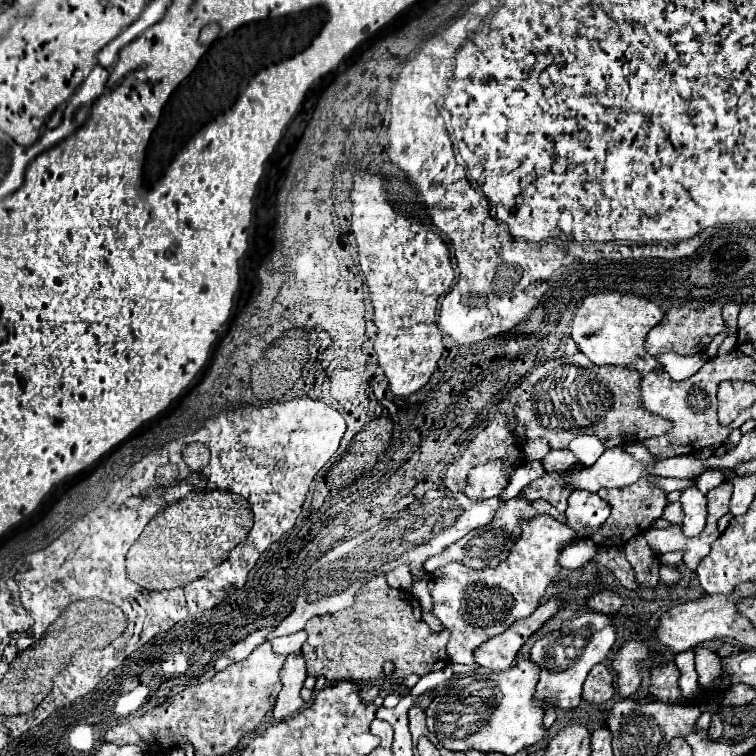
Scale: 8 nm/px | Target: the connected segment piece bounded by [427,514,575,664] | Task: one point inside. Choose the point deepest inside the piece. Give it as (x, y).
(474, 604)

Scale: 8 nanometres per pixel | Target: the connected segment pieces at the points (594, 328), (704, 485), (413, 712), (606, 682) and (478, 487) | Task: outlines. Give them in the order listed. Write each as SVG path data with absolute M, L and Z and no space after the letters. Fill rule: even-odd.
M605 290L585 296L581 304L575 308L575 312L557 314L571 314L571 338L593 364L627 366L635 368L639 374L661 370L655 358L649 356L643 348L647 332L661 324L665 318L665 312L651 300L635 294L619 294L615 290Z
M709 470L709 472L705 472L705 474L701 474L697 478L697 488L703 494L707 494L713 488L717 488L719 484L723 484L723 472L721 470Z
M413 706L409 710L409 728L411 728L411 734L413 734L413 742L419 740L419 736L427 736L427 738L433 738L425 726L425 712L419 708L419 706Z
M605 664L593 666L593 670L589 672L589 676L583 684L583 700L587 700L589 704L603 704L613 694L615 694L613 676L607 670L607 666Z
M497 460L473 468L467 476L465 494L471 500L485 500L485 498L499 496L507 486L507 478L503 476L503 466L505 462Z

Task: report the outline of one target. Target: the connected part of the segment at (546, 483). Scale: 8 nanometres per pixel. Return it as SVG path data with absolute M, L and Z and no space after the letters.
M567 468L561 472L545 472L541 478L527 484L519 496L525 498L527 502L543 498L549 504L553 504L561 514L565 514L567 498L575 490L575 488L567 488L567 484L563 484L563 476L567 476L567 472L575 472L575 468Z

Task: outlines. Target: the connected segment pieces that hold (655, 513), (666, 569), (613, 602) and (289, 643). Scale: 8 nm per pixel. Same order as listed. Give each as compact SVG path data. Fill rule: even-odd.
M647 478L637 480L635 484L627 486L627 488L613 488L613 490L603 490L599 492L599 496L603 500L607 500L611 504L611 516L607 518L607 522L603 524L603 530L599 530L595 534L595 538L591 538L595 544L599 546L625 546L625 542L637 534L647 532L657 518L661 518L663 508L667 504L667 492L657 488L655 484L651 484Z
M661 564L661 568L659 568L659 582L661 582L663 586L667 586L667 588L679 584L679 582L681 582L681 572L679 572L679 568Z
M601 592L601 594L593 594L593 598L589 600L589 608L593 608L595 612L601 614L617 614L621 608L621 598L615 592Z
M301 630L287 636L277 637L277 640L273 640L273 648L275 648L277 654L285 654L287 656L287 654L301 650L305 640L307 640L307 632Z

